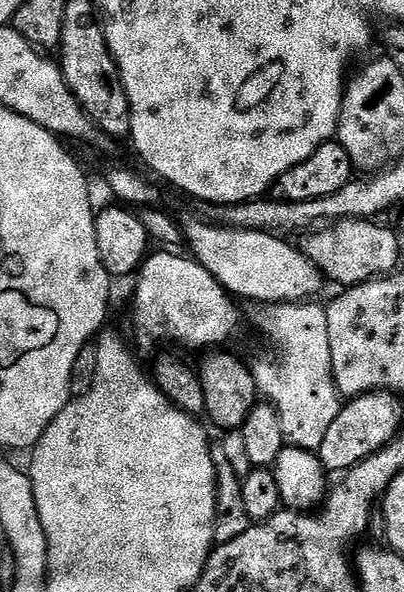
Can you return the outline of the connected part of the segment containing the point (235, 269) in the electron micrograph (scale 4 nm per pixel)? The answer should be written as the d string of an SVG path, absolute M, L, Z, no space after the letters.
M194 217L189 224L183 227L183 243L188 254L197 260L223 289L238 300L254 299L254 304L266 303L303 303L317 297L323 284L321 270L313 264L303 252L300 246L289 244L285 237L269 235L266 231L240 231L237 227L226 227L208 222L200 217Z

